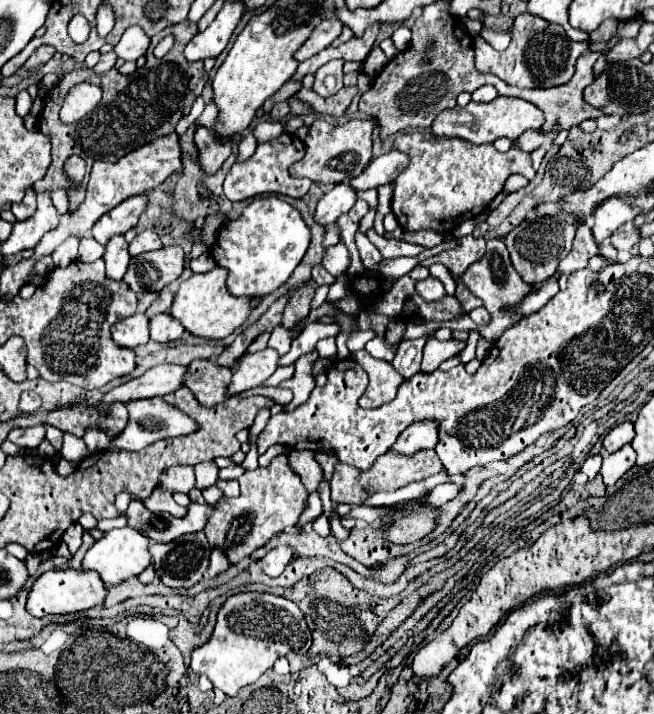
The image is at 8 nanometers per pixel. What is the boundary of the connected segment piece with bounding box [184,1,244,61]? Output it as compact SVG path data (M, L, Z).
M242 1L224 3L222 11L208 25L208 29L202 31L202 33L198 33L186 45L184 57L188 61L204 61L208 57L218 57L226 49L226 45L228 45L228 41L230 41L230 37L232 37L232 33L236 29L236 25L238 25L238 21L242 19L242 13L244 13Z

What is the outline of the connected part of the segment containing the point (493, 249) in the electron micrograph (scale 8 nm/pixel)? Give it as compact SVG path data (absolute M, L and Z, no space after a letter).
M490 239L486 243L486 255L478 263L468 267L468 271L462 275L462 281L476 297L480 297L484 301L484 307L490 313L490 321L484 325L484 333L480 333L490 343L500 339L500 335L508 327L512 327L516 321L520 321L520 315L514 311L508 311L508 307L516 307L532 291L532 285L524 283L520 279L520 275L516 273L516 269L512 267L510 257L508 257L508 249L506 249L504 241L500 241L500 239Z

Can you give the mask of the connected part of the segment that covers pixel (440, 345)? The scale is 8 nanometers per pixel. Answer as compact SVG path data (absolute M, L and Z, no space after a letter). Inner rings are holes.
M434 337L428 339L424 347L424 359L422 359L422 371L432 373L438 369L438 365L450 357L456 357L466 347L466 342L450 339L450 341L438 341Z

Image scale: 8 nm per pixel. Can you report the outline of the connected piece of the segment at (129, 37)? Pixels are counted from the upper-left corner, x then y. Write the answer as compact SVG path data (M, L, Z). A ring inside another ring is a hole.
M128 27L122 35L122 39L118 41L118 45L114 47L116 55L126 59L126 61L136 61L138 57L142 57L146 53L150 45L150 37L144 35L144 31L140 27Z

